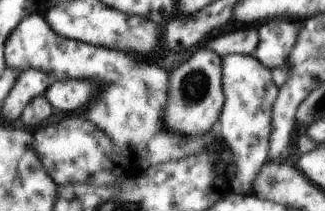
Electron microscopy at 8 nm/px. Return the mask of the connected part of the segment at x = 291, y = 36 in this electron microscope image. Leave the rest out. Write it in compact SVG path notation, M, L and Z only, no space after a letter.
M271 19L259 27L259 43L253 55L270 70L287 63L300 27L287 19Z

